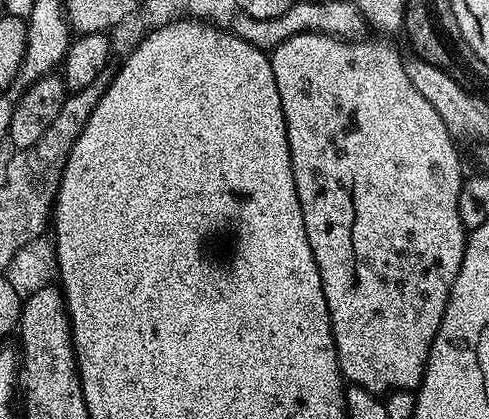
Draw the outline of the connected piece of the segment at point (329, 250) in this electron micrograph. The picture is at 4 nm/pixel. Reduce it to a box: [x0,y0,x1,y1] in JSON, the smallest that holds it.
[270,33,466,395]

